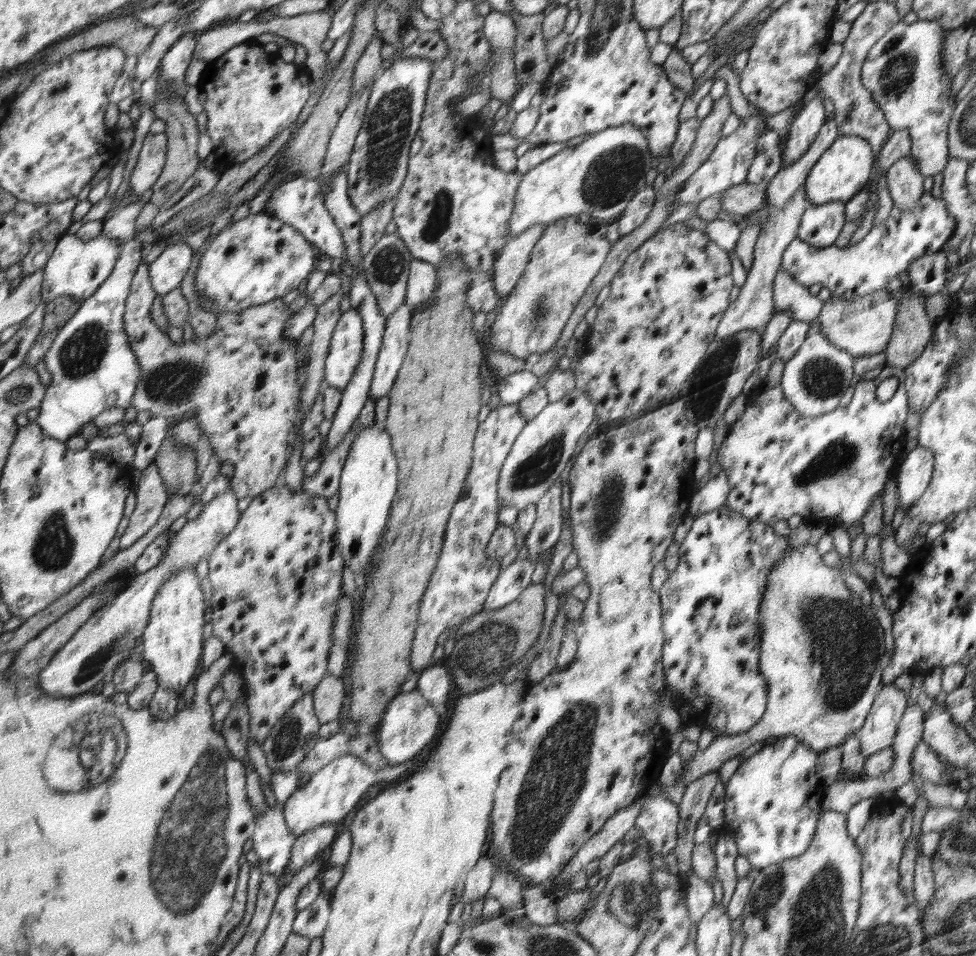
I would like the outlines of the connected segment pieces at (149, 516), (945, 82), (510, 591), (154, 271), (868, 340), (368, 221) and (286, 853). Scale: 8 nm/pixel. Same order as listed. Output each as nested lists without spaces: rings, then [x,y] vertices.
[[[152,464],[142,472],[136,491],[138,494],[136,510],[121,538],[120,548],[124,550],[134,546],[160,522],[164,509],[171,501],[169,486],[158,465]]]
[[[918,19],[916,22],[898,21],[888,32],[872,45],[861,68],[862,84],[869,90],[874,103],[884,114],[889,127],[910,131],[911,156],[916,160],[920,175],[927,181],[943,174],[952,159],[950,148],[950,129],[952,114],[957,106],[956,97],[952,98],[951,80],[943,65],[943,42],[946,30],[938,21]]]
[[[530,558],[515,559],[501,570],[499,580],[492,586],[491,594],[488,594],[484,610],[500,610],[516,601],[516,598],[531,586],[535,566],[536,562],[532,562]]]
[[[177,241],[157,259],[150,261],[151,279],[160,296],[170,294],[182,286],[184,278],[192,270],[194,254],[190,244]]]
[[[888,296],[874,299],[868,304],[847,301],[831,297],[823,302],[822,310],[817,321],[822,323],[822,333],[840,350],[847,350],[850,354],[871,356],[886,349],[894,330],[899,300]]]
[[[394,199],[387,200],[384,204],[371,210],[366,216],[363,216],[361,222],[361,230],[363,232],[361,244],[363,244],[362,253],[364,257],[376,247],[378,240],[384,236],[386,225],[393,220],[394,205]]]
[[[277,803],[276,807],[269,807],[268,811],[256,817],[255,832],[252,833],[253,850],[258,855],[261,874],[272,874],[281,880],[287,866],[291,861],[291,851],[295,844],[295,834],[288,828],[286,816],[283,814],[283,805]]]

